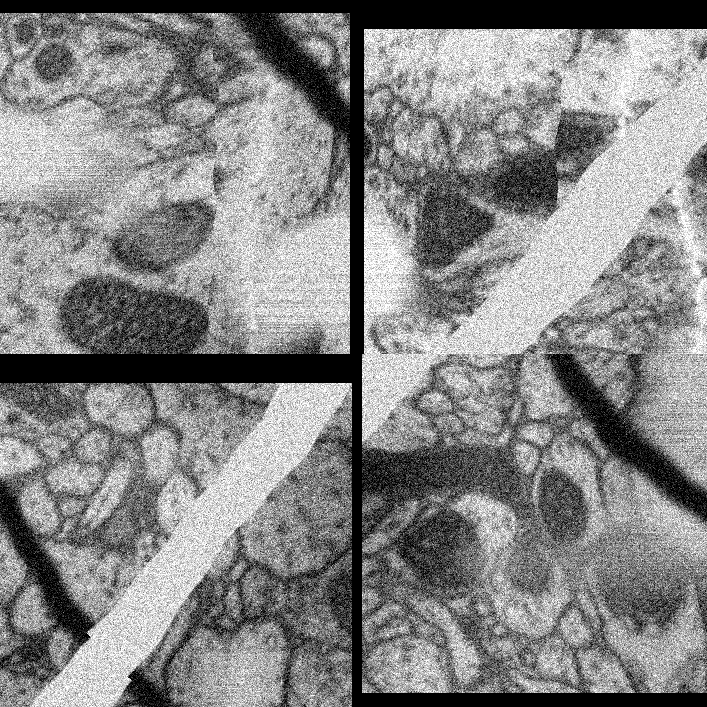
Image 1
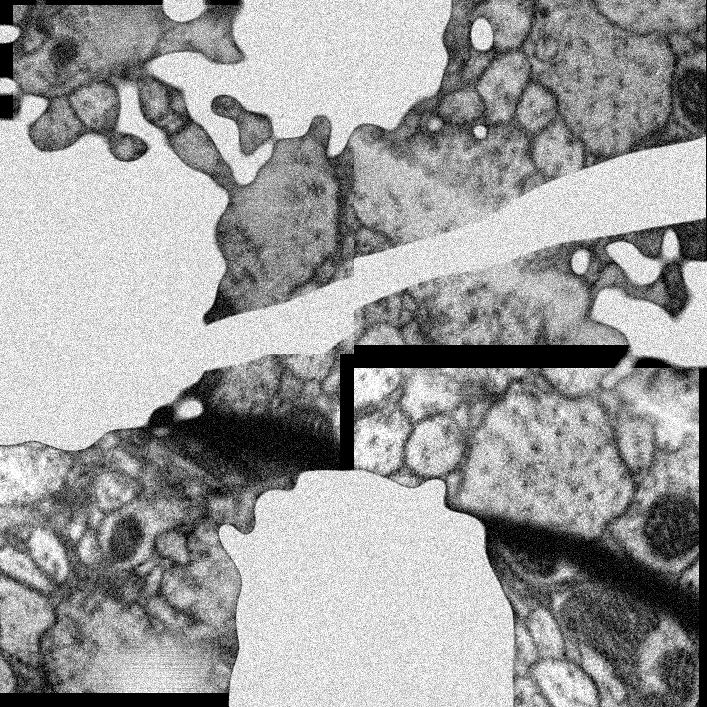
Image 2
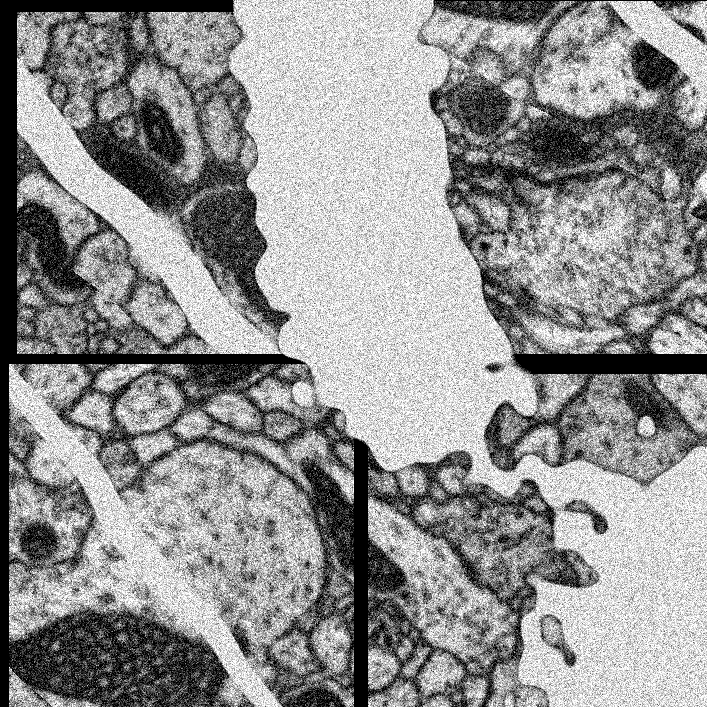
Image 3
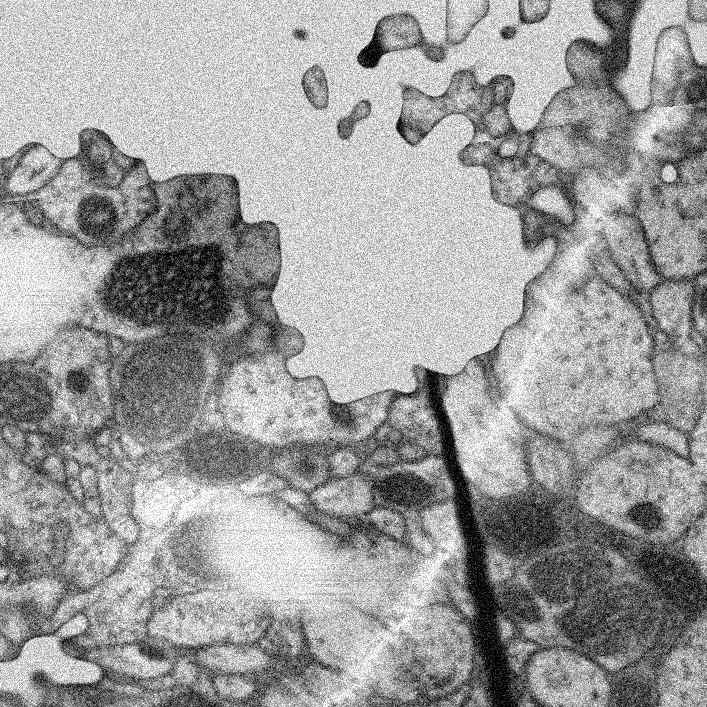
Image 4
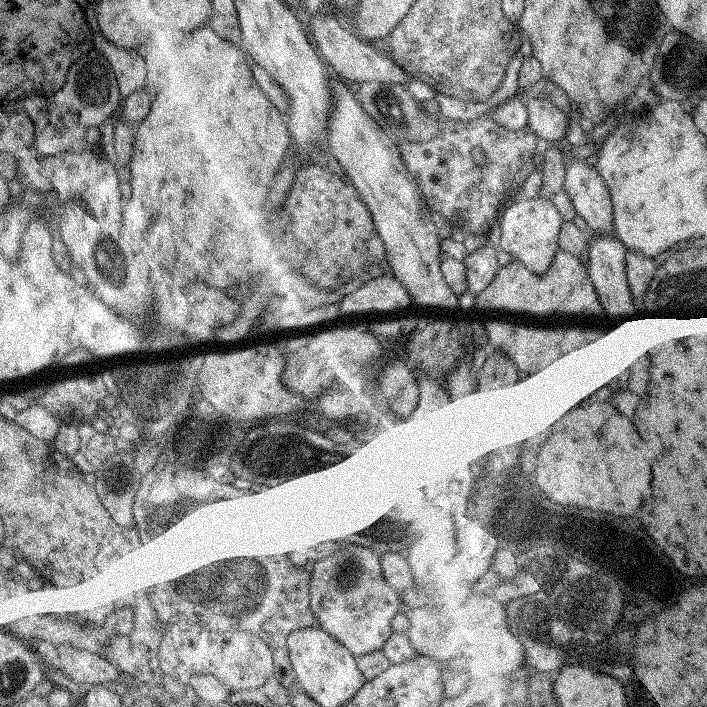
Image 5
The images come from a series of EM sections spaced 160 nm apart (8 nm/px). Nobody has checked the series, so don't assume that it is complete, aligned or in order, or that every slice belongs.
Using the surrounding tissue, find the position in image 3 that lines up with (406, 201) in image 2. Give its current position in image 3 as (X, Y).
(405, 561)

